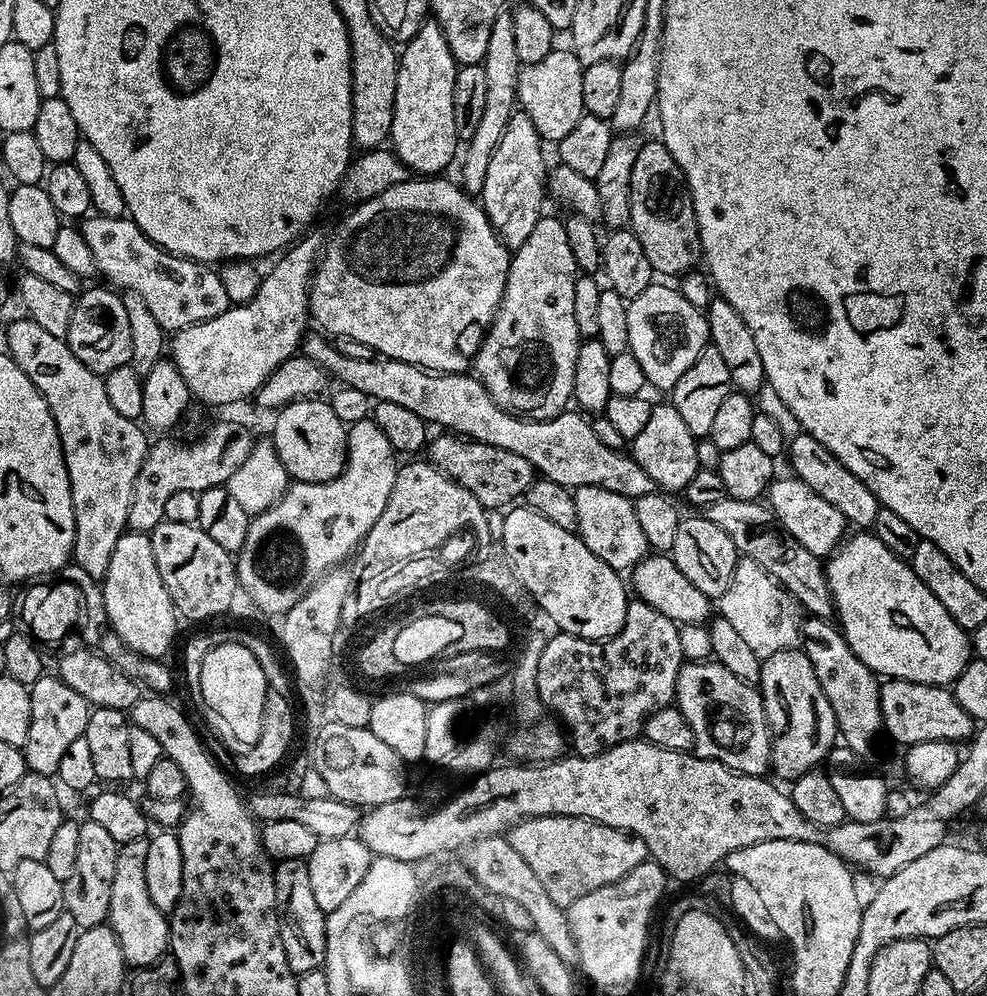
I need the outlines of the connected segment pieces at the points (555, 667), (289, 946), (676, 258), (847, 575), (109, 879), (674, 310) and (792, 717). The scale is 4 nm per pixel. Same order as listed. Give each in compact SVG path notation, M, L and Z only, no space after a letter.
M635 598L629 599L628 609L626 610L626 622L618 635L610 637L609 640L584 640L580 636L572 636L569 632L562 631L557 631L555 635L552 637L549 635L544 641L544 649L538 660L537 690L543 707L566 729L567 743L575 755L593 756L599 752L605 752L613 744L621 744L627 740L639 737L644 727L644 719L651 712L656 712L660 708L667 708L675 701L678 670L680 665L685 663L686 660L679 641L679 627L675 620L666 618L666 614L658 614L658 610L654 610L654 606L650 606L646 602Z
M281 860L275 865L276 905L280 915L282 946L293 972L303 974L324 968L326 958L326 913L318 906L310 887L310 870L303 860Z
M645 139L638 150L638 158L634 158L634 168L630 170L630 231L642 242L642 250L646 250L646 258L650 258L653 273L664 276L683 277L693 271L701 263L700 235L696 225L696 215L692 209L692 197L684 175L674 162L670 150L666 150L663 139Z
M860 530L855 534L857 536L849 535L844 543L831 556L827 557L826 560L828 589L832 595L834 616L838 621L840 631L843 632L846 642L850 646L850 650L854 650L854 654L858 654L860 661L871 672L877 673L881 677L891 678L893 680L909 680L910 682L918 682L919 684L934 684L937 686L955 685L956 679L960 677L964 667L970 663L969 633L965 632L963 628L960 628L958 622L954 622L954 618L950 618L950 614L946 614L946 606L942 606L942 602L938 602L938 598L934 598L934 594L930 594L930 590L926 590L922 578L918 578L918 574L914 574L909 561L900 560L894 554L890 554L890 550L886 550L886 546L882 546L882 542L878 542L878 538L872 535L871 531Z
M85 819L78 830L78 862L74 862L74 874L63 881L64 911L78 922L81 930L105 923L110 910L110 890L114 886L114 864L118 862L114 838L98 822Z
M653 282L649 288L642 290L632 300L627 301L628 317L626 326L628 327L628 351L634 354L638 366L642 366L642 374L649 385L656 388L670 390L694 366L698 354L702 354L704 348L709 347L708 339L708 318L701 309L695 308L686 300L680 290L675 287L667 288L664 282Z
M780 646L769 656L763 657L760 665L760 682L758 691L764 703L764 717L768 730L772 734L771 771L777 772L785 782L791 782L811 768L823 765L829 752L838 740L834 710L818 682L818 674L814 674L814 666L810 666L810 658L799 647Z

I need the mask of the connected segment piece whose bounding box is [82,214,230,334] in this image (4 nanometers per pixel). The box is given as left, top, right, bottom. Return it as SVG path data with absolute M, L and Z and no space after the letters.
M92 214L83 221L82 231L94 254L97 273L101 277L104 275L109 280L105 280L109 285L141 296L146 306L150 306L150 314L154 314L154 318L158 318L158 322L164 327L165 333L175 334L181 328L189 328L192 324L213 320L229 308L230 303L226 289L220 281L219 271L211 272L208 269L211 267L207 263L190 260L187 256L176 256L173 252L167 252L165 248L159 248L131 218Z

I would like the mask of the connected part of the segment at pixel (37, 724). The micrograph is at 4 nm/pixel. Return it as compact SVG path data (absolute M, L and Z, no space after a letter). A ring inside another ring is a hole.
M45 674L29 687L31 694L30 733L23 746L27 771L33 775L53 777L62 755L75 738L84 735L90 705L80 694L66 686L57 675Z

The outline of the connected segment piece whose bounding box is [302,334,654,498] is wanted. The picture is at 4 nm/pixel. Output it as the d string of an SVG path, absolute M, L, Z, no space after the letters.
M305 335L302 341L305 358L327 372L337 385L362 390L369 401L407 406L412 413L418 414L418 418L432 426L437 424L440 430L477 440L486 446L498 446L498 450L510 450L526 458L526 462L530 462L532 469L543 479L573 490L582 486L598 486L629 498L645 496L653 491L653 482L642 466L638 466L631 455L603 444L598 434L594 434L591 423L587 419L584 421L585 417L579 411L565 410L549 420L526 420L499 408L475 374L437 374L401 360L350 358L340 353L327 335L319 335Z

